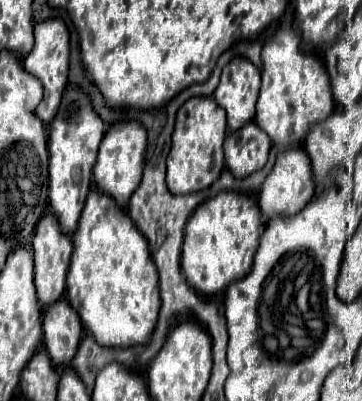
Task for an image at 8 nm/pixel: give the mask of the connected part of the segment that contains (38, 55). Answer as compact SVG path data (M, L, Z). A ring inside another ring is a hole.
M44 20L44 22L34 24L34 36L36 36L36 44L34 44L32 52L24 58L24 68L30 74L38 76L44 84L44 98L42 98L36 114L38 114L38 118L44 120L44 124L48 124L50 118L54 118L54 110L58 110L62 90L66 88L66 82L68 82L68 60L70 60L68 30L62 20Z

